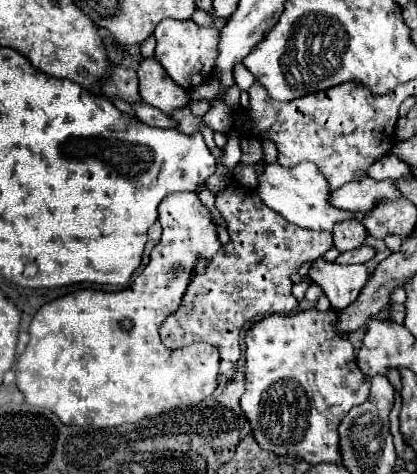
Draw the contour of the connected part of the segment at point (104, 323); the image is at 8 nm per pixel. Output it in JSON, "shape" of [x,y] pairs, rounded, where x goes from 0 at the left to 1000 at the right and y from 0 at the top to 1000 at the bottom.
{"shape":[[[465,405],[403,409],[384,426],[379,447],[388,502],[365,523],[360,553],[331,578],[321,599],[288,616],[197,612],[182,620],[161,620],[106,641],[86,658],[67,696],[72,722],[62,743],[38,764],[38,814],[58,827],[58,840],[72,857],[115,861],[153,895],[269,903],[408,869],[432,852],[484,848],[518,823],[528,776],[523,738],[487,722],[446,730],[436,738],[408,738],[384,722],[379,692],[408,662],[432,650],[436,624],[480,544],[508,549],[508,540],[532,523],[523,485],[508,468],[504,443],[475,430],[475,414],[465,414]]]}

